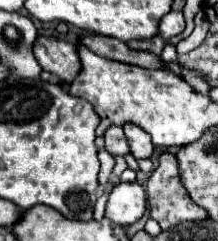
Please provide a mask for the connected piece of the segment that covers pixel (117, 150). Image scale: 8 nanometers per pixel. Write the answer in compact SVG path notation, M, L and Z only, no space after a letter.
M110 127L110 129L106 131L106 135L104 135L104 141L106 141L106 151L108 151L110 155L114 155L114 157L116 157L116 155L126 155L126 153L130 151L122 127Z

